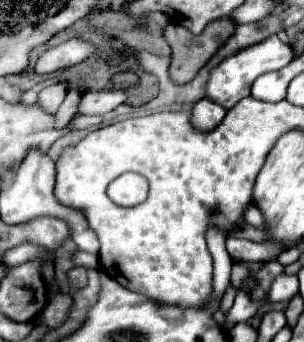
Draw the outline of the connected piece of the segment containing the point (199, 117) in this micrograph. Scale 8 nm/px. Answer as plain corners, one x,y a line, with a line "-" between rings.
200,99
190,111
190,123
198,131
212,131
224,119
224,115
226,111
220,105
212,103
210,99

